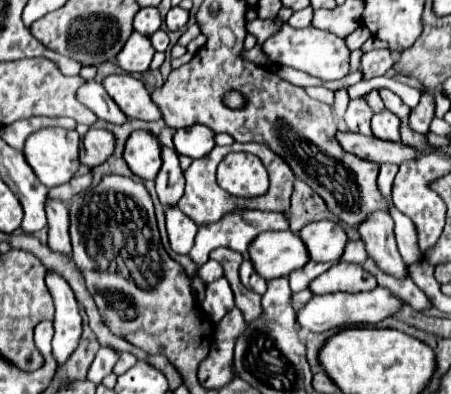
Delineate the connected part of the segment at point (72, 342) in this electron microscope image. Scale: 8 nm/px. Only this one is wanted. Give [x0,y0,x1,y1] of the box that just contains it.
[47,274,81,366]

